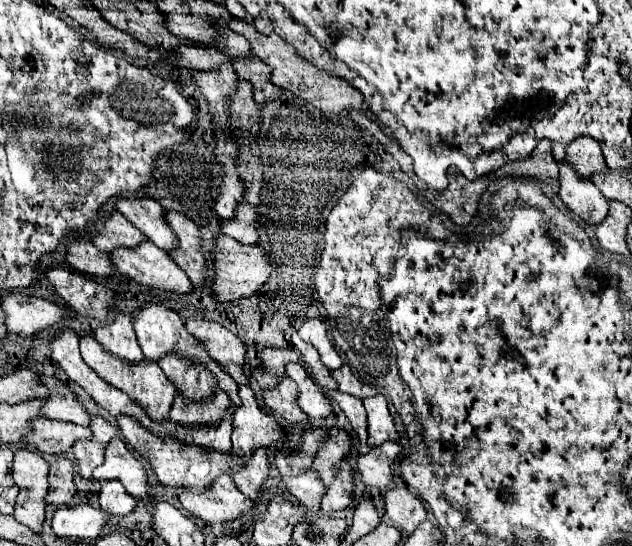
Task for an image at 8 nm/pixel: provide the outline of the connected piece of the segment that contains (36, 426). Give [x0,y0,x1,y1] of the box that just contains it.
[27,418,91,454]

